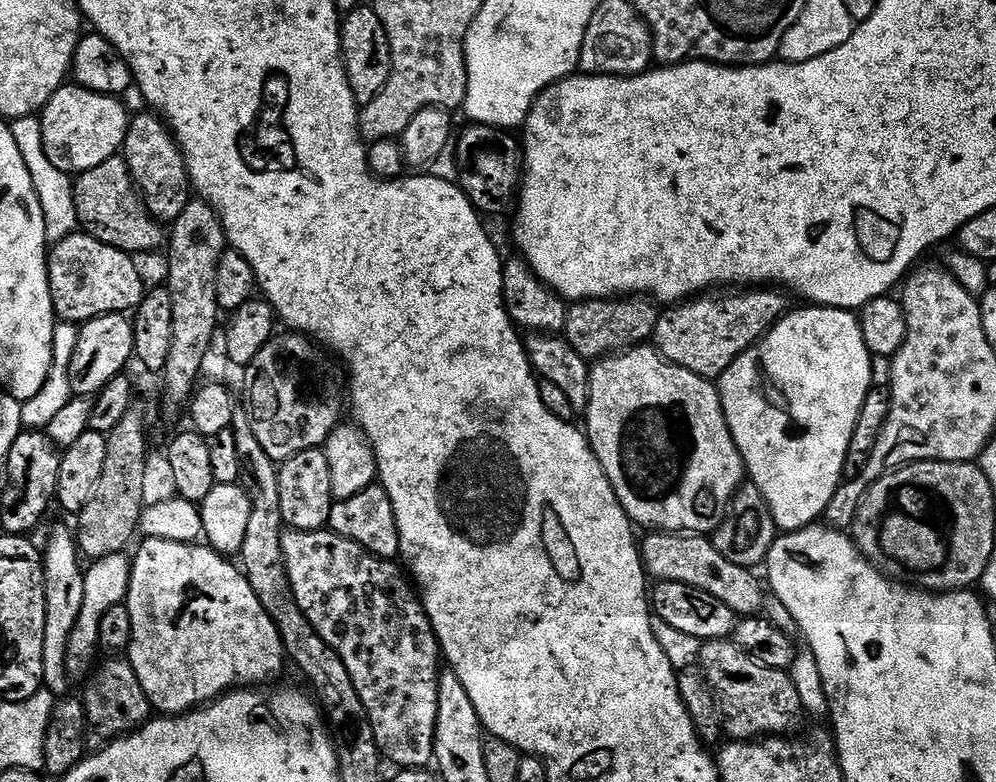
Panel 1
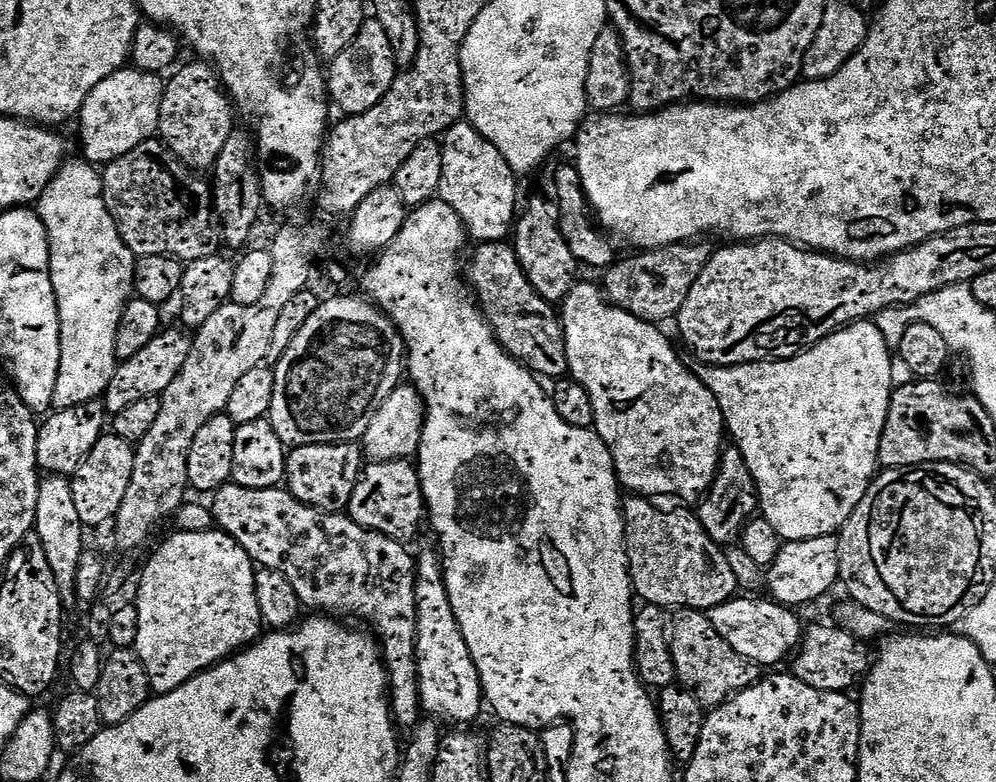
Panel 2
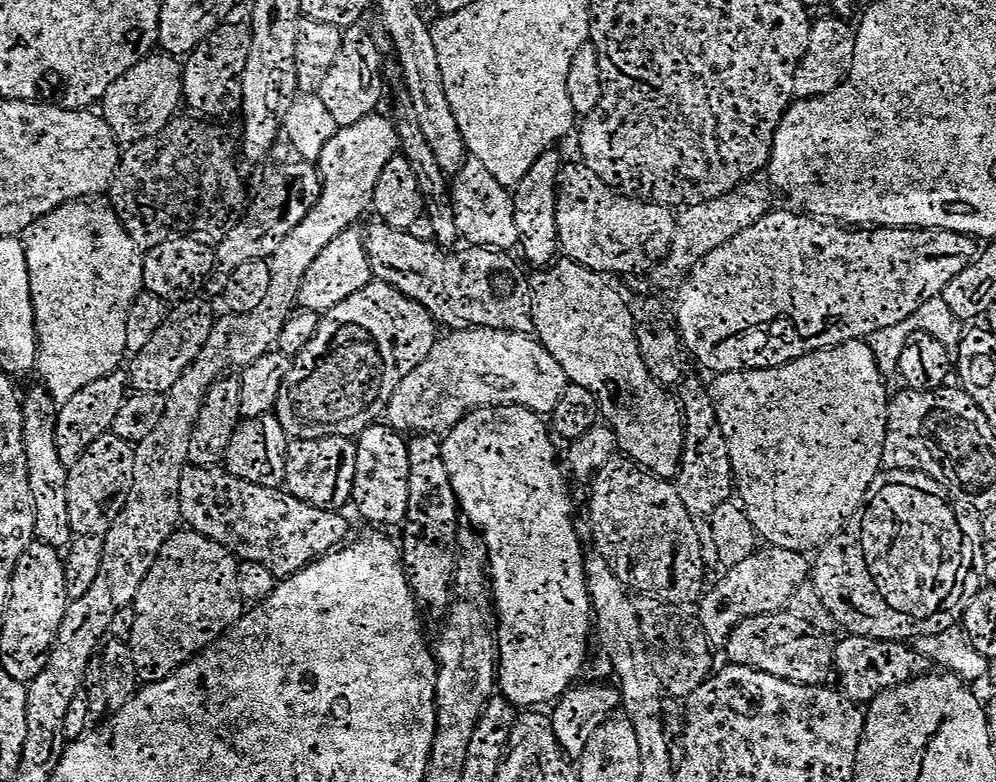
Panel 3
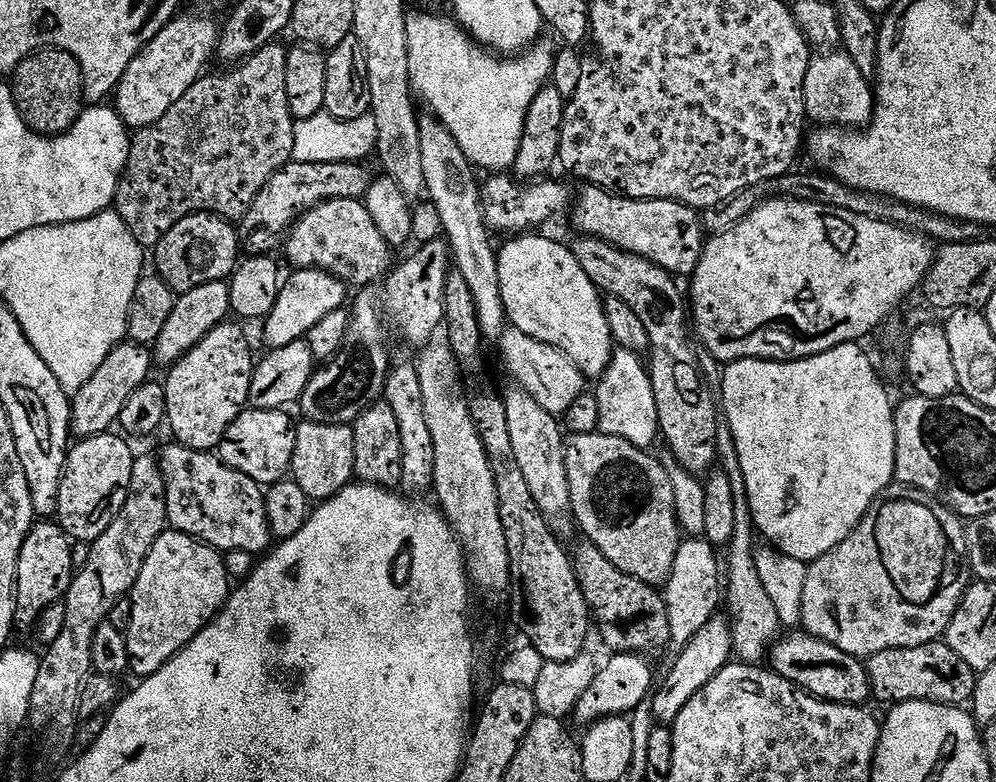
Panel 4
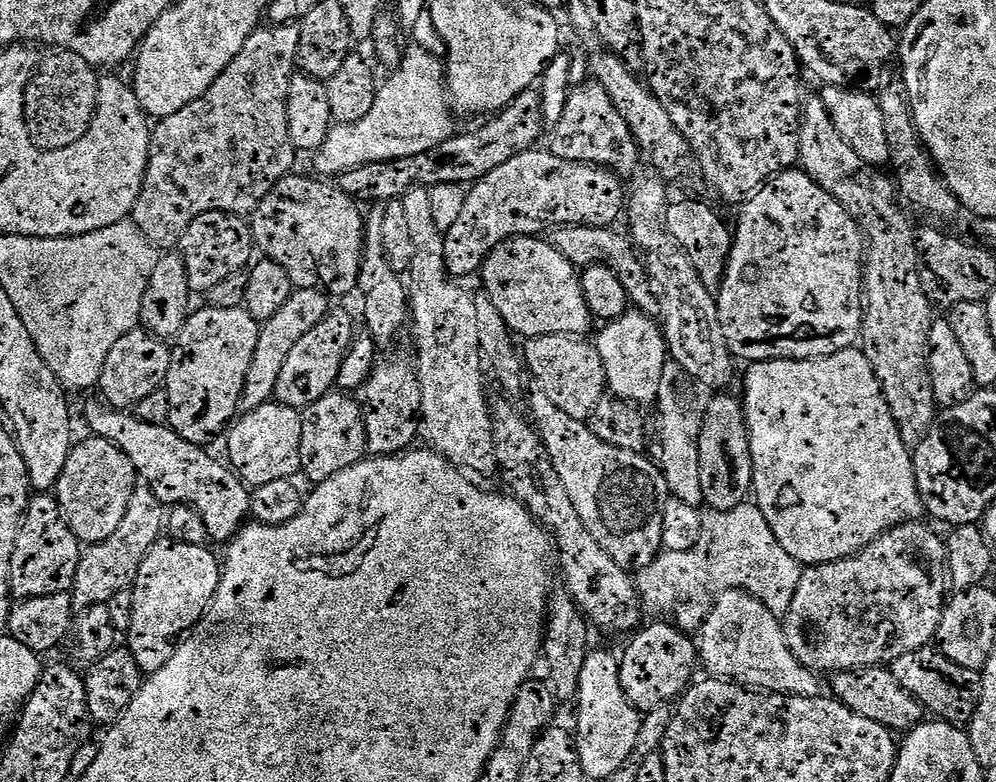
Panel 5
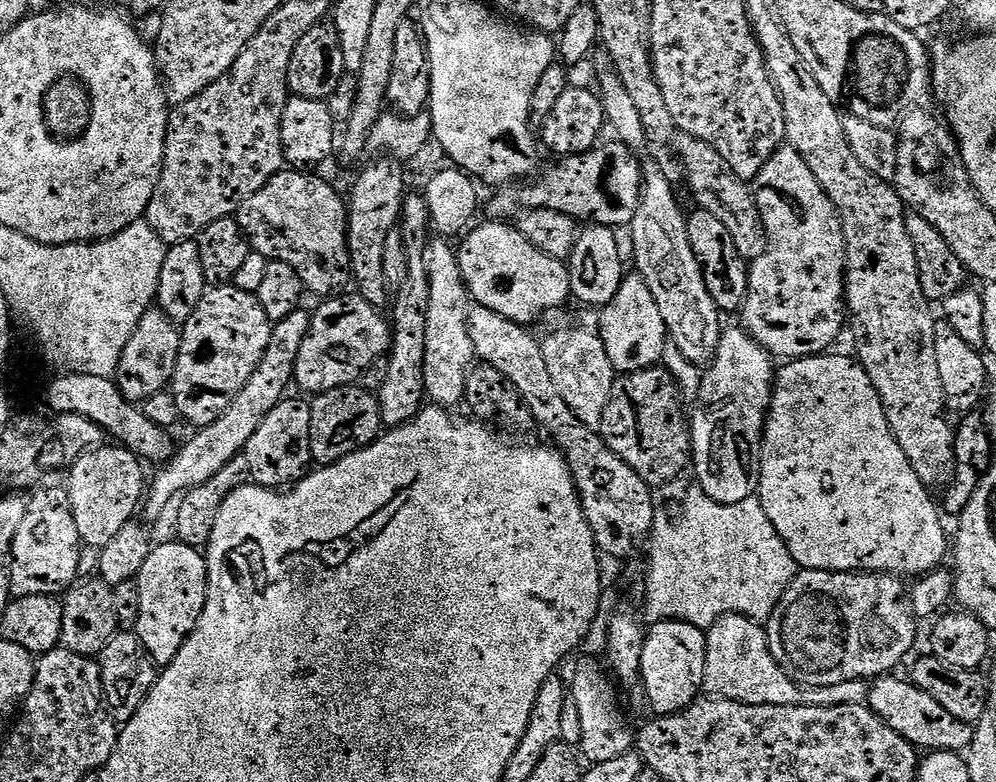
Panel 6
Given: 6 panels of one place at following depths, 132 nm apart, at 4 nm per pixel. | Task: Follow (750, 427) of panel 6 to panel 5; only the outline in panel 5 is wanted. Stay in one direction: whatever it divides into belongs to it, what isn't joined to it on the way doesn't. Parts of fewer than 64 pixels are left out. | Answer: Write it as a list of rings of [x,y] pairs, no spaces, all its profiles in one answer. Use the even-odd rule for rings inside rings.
[[[713,395],[708,409],[703,409],[701,426],[701,480],[704,504],[713,512],[734,510],[745,503],[752,492],[752,459],[750,438],[741,397]]]

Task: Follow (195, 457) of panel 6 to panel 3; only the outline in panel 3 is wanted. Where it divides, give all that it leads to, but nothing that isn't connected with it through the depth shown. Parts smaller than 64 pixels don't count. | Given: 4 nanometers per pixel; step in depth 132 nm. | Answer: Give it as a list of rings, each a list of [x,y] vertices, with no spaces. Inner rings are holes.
[[[353,226],[332,240],[314,261],[301,286],[299,307],[321,314],[329,312],[334,310],[334,306],[338,306],[338,302],[346,302],[350,294],[358,294],[358,290],[373,283],[373,280],[365,231],[361,227]]]

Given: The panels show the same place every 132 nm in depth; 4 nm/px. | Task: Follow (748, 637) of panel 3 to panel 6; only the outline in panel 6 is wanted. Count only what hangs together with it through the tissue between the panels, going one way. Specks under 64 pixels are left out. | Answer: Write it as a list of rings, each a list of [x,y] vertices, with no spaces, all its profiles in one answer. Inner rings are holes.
[[[896,674],[875,677],[868,689],[866,704],[875,716],[882,718],[882,722],[890,726],[890,730],[902,734],[902,738],[906,738],[906,742],[910,742],[917,750],[961,754],[968,751],[973,725],[954,718],[954,714],[946,711],[942,702],[934,702],[934,698],[930,698],[926,690],[918,690],[918,686],[912,683],[911,679],[899,680]]]

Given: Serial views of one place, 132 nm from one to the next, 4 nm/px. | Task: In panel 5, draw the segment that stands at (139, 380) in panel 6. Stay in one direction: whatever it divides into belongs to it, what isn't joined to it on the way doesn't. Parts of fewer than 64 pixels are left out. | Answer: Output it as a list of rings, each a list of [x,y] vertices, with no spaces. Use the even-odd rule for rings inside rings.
[[[137,326],[130,334],[122,334],[122,338],[118,338],[118,342],[114,342],[114,347],[110,349],[106,366],[102,366],[99,395],[111,408],[135,409],[142,398],[167,385],[171,361],[172,348],[154,334],[145,332],[143,327]]]

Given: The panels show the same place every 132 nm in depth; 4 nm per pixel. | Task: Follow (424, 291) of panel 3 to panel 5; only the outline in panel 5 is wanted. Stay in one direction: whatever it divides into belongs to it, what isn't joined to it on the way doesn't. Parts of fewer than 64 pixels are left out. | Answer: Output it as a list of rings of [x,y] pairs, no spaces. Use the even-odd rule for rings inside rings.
[[[289,174],[285,176],[284,179],[278,181],[276,187],[270,190],[270,194],[266,194],[266,198],[262,198],[260,205],[251,212],[250,225],[255,247],[259,249],[260,252],[261,250],[264,251],[262,253],[267,259],[273,260],[278,263],[279,266],[282,266],[296,288],[315,288],[319,285],[319,287],[332,298],[335,298],[335,296],[344,296],[347,292],[355,293],[359,285],[359,272],[363,262],[365,213],[362,210],[360,212],[361,205],[353,200],[352,197],[347,196],[335,183],[329,182],[324,178],[311,180],[308,176],[296,175],[297,174]]]

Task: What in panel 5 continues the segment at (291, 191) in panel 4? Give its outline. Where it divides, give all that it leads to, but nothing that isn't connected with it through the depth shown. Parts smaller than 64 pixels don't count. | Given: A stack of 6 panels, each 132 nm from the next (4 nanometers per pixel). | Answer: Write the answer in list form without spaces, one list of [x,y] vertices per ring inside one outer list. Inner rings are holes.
[[[529,90],[518,94],[501,112],[495,113],[491,117],[489,124],[481,126],[477,132],[464,132],[453,134],[446,142],[434,146],[434,150],[426,150],[422,154],[414,154],[410,158],[398,158],[397,160],[387,160],[386,162],[374,162],[366,166],[352,168],[349,172],[341,172],[338,177],[338,187],[357,202],[364,200],[374,200],[370,202],[387,202],[389,200],[401,199],[412,188],[421,186],[432,189],[439,184],[457,184],[461,186],[471,186],[476,181],[486,178],[490,170],[498,170],[502,162],[510,162],[510,158],[518,158],[518,154],[533,151],[540,140],[540,135],[546,132],[544,115],[542,114],[542,98],[539,91]]]

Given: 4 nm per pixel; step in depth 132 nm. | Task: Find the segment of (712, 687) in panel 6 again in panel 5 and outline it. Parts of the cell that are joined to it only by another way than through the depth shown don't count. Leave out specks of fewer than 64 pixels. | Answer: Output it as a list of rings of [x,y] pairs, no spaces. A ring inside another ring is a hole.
[[[732,589],[719,593],[715,597],[715,604],[707,611],[704,624],[700,631],[698,650],[701,665],[715,679],[729,680],[755,691],[763,691],[773,695],[794,697],[818,697],[823,695],[826,686],[822,684],[823,677],[819,673],[810,671],[808,667],[802,667],[794,654],[789,650],[786,642],[784,625],[781,619],[770,613],[762,602],[748,592]]]

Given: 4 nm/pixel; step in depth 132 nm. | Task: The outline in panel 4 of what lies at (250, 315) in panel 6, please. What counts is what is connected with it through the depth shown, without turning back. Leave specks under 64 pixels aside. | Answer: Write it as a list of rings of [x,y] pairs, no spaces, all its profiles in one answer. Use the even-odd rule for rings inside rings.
[[[223,322],[210,330],[192,350],[167,369],[168,380],[163,381],[168,411],[166,424],[169,429],[172,427],[172,432],[176,435],[173,437],[189,448],[219,445],[221,436],[228,427],[249,407],[253,367],[254,359],[252,360],[252,348],[248,345],[248,336],[238,325]]]

